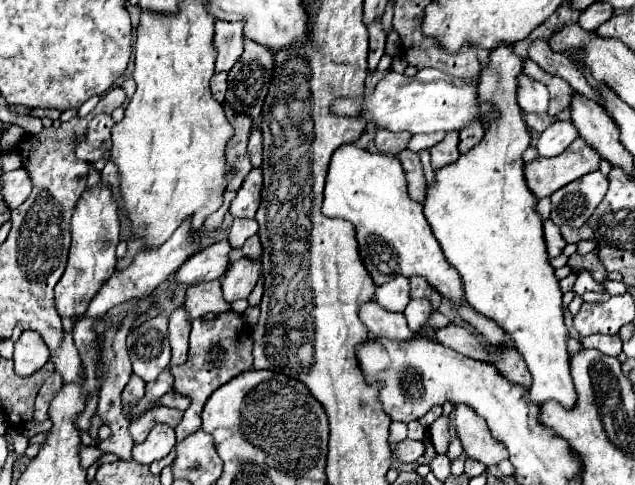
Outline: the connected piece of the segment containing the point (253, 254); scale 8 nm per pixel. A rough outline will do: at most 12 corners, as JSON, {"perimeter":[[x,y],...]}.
{"perimeter":[[251,236],[241,252],[249,258],[261,256],[259,236]]}

